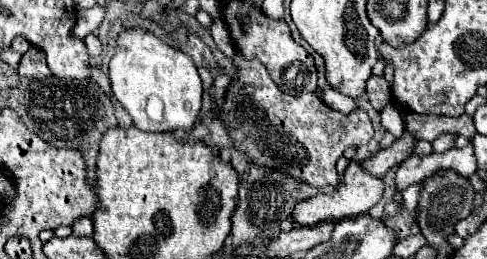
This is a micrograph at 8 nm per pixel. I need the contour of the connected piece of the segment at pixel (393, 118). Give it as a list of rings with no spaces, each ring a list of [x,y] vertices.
[[[390,100],[390,102],[384,106],[384,110],[382,110],[382,126],[384,126],[384,130],[392,132],[396,138],[400,138],[402,132],[404,132],[402,118],[400,118],[400,114],[398,114],[398,108],[394,106],[394,100]]]

